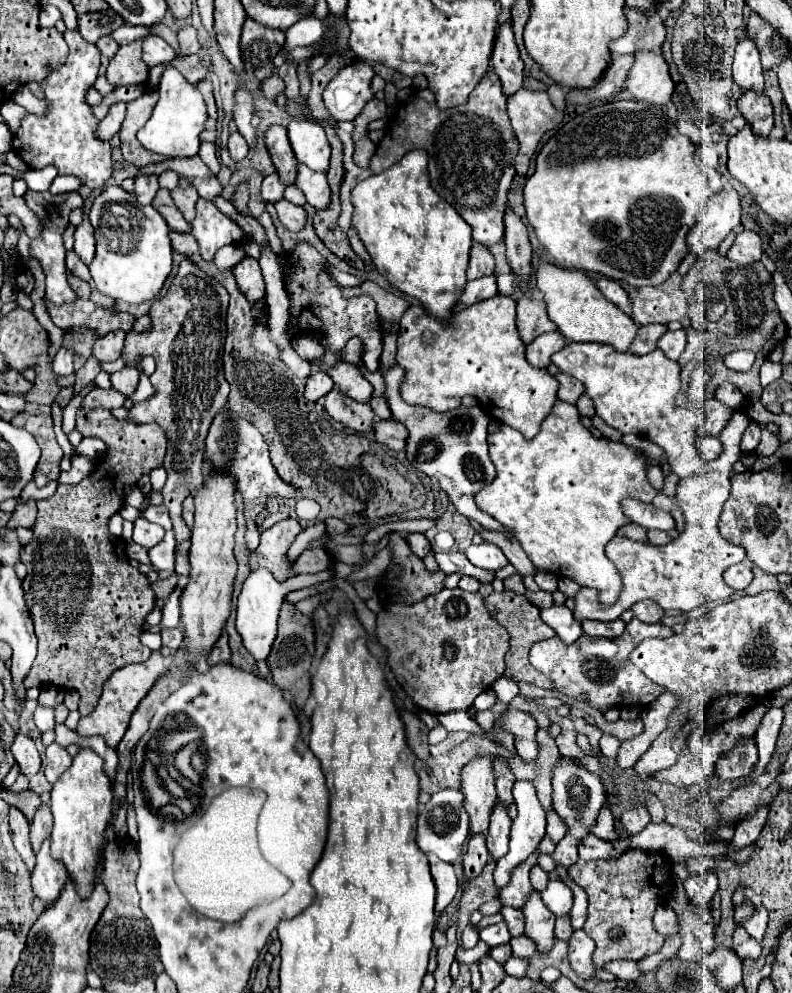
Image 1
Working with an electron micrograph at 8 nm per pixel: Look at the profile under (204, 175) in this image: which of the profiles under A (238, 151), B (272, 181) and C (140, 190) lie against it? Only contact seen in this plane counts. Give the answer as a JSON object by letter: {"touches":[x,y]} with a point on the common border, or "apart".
{"A":"apart","B":"apart","C":{"touches":[148,172]}}

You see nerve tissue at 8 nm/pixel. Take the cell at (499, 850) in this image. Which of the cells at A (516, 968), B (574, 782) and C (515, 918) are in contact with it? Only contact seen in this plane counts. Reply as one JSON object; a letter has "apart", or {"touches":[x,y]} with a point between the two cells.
{"A":"apart","B":"apart","C":"apart"}

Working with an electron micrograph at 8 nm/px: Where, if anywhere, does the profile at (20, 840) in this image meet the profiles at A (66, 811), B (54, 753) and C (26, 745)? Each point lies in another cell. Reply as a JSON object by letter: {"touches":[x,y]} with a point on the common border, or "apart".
{"A":"apart","B":"apart","C":"apart"}

